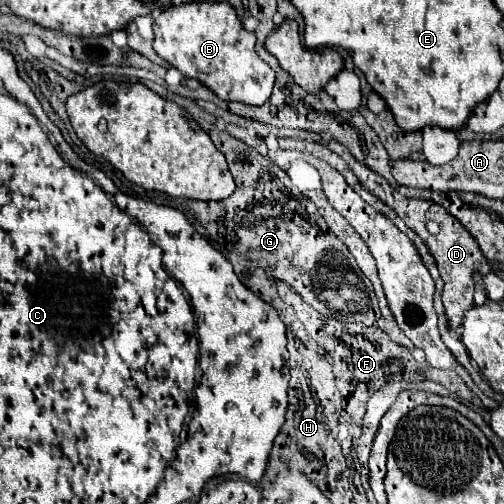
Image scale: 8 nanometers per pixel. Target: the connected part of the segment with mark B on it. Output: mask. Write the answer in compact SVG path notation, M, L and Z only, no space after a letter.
M186 2L164 10L154 20L154 50L186 78L196 78L220 100L262 106L274 86L276 72L256 54L256 34L246 32L228 2Z

